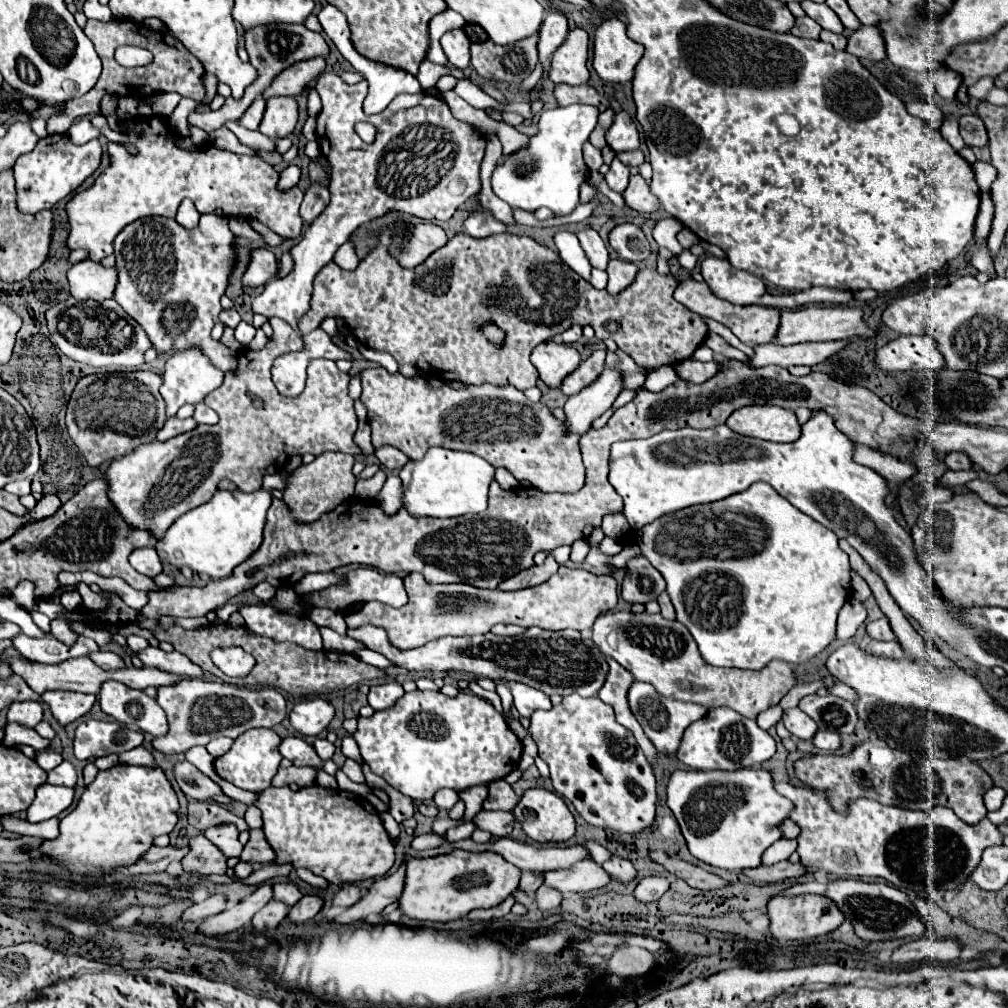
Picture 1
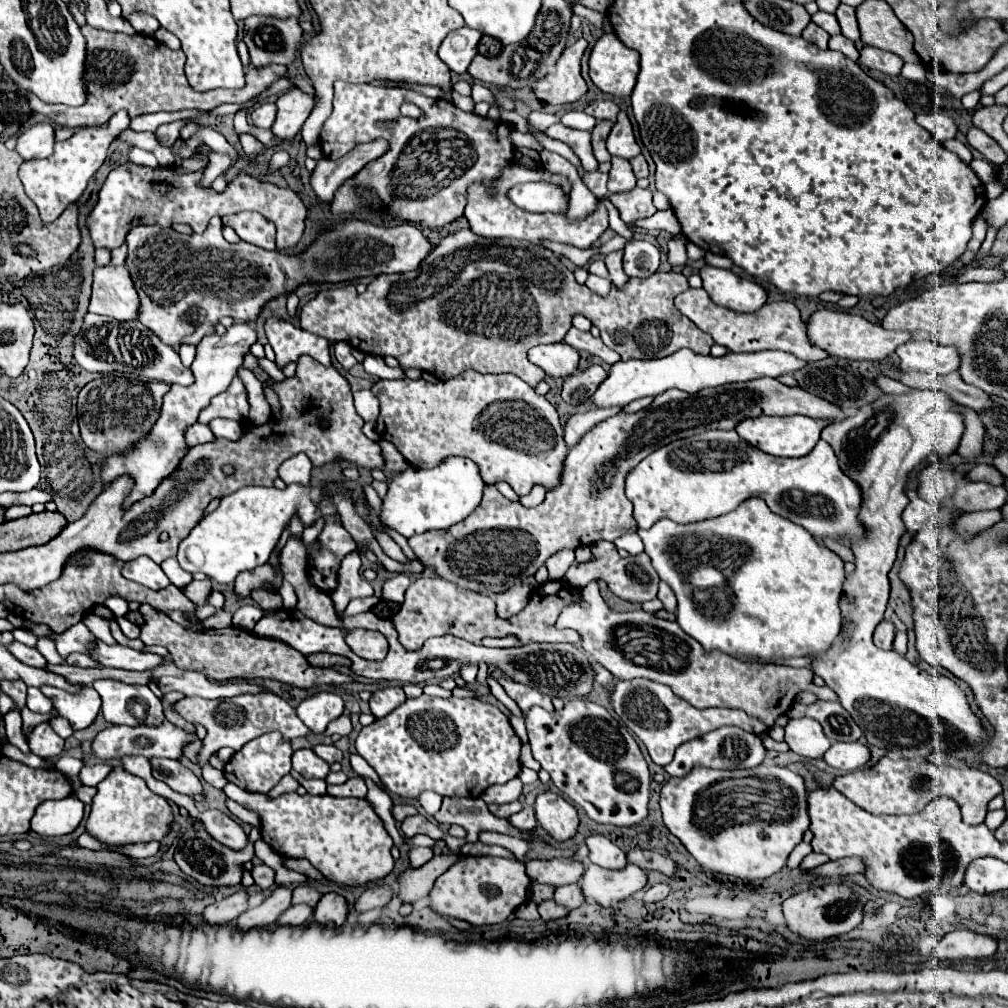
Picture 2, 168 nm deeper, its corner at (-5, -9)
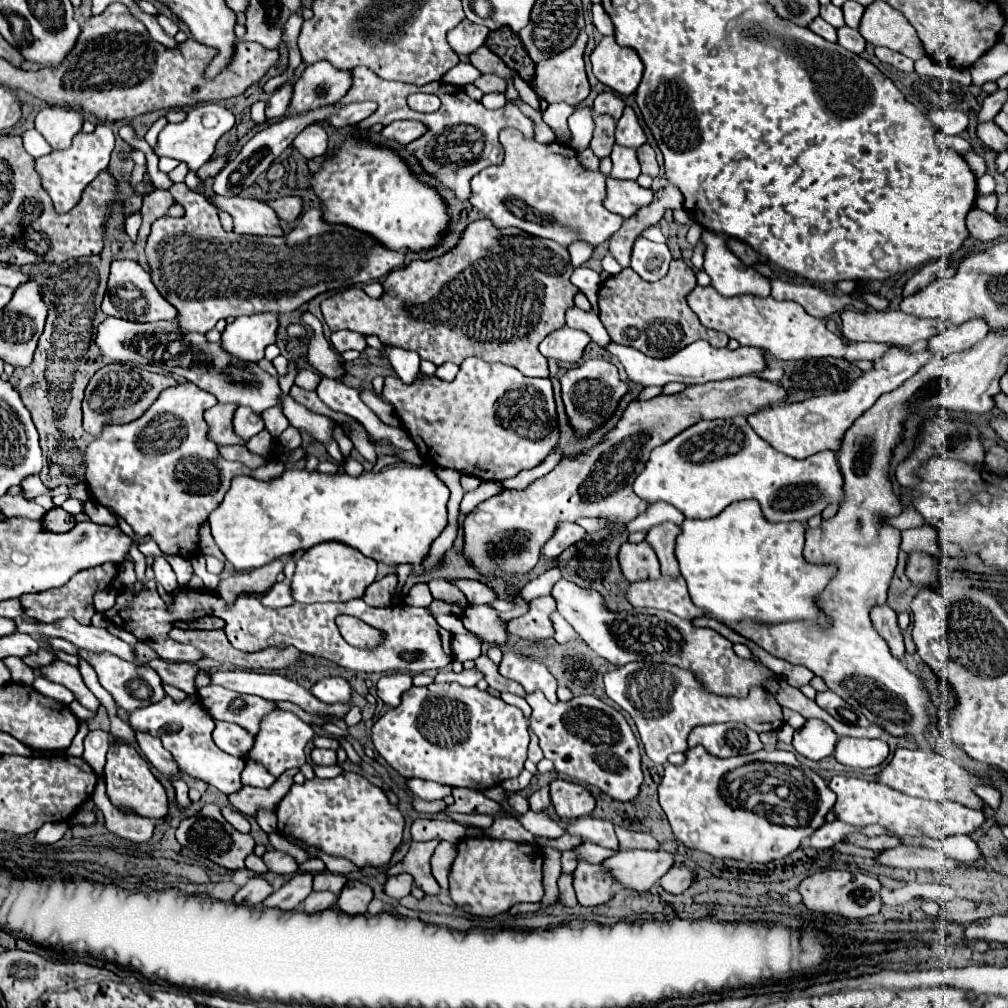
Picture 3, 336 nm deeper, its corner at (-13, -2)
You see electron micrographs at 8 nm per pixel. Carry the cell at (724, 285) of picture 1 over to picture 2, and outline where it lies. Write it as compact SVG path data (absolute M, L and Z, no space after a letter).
M702 267L700 277L704 281L704 289L716 305L724 305L726 309L752 313L766 303L766 291L762 285L742 279L728 269L718 267Z

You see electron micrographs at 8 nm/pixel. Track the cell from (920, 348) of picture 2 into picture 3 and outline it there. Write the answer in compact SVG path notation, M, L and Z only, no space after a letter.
M972 318L970 322L964 322L962 326L948 326L944 332L940 332L928 342L928 348L936 356L964 352L964 350L970 350L970 346L974 346L982 338L986 338L988 332L990 328L986 326L984 318Z

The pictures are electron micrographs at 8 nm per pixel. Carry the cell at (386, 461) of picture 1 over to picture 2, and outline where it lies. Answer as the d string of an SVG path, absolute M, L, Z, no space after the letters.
M378 441L380 449L382 449L382 457L386 457L386 471L388 473L402 473L402 469L408 469L406 459L398 453L398 449L390 443L390 441Z

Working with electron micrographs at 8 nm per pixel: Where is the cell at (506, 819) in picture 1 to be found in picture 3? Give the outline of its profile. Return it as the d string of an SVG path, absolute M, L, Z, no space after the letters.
M548 786L538 788L532 796L528 796L528 802L530 802L530 808L536 810L536 812L550 808L552 802L550 802L550 790L548 790Z

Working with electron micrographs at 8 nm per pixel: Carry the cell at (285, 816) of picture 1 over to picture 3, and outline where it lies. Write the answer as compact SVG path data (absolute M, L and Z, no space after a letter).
M342 772L330 780L306 780L302 786L294 784L276 806L276 816L278 834L314 844L330 856L348 858L360 868L388 864L404 832L404 816L388 802L384 790L354 772Z

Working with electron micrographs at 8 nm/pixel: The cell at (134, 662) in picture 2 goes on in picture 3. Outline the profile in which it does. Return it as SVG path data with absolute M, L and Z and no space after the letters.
M64 618L64 620L58 620L54 624L18 620L16 626L18 626L20 632L26 632L30 636L64 638L78 648L88 648L88 650L94 650L94 652L110 652L110 654L120 656L124 660L136 660L132 648L126 642L122 642L120 638L112 636L106 628L84 626L84 624L76 622L74 618Z

